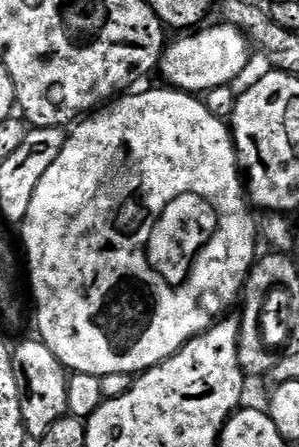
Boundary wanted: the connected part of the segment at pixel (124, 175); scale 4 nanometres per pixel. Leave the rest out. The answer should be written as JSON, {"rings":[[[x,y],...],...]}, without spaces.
{"rings":[[[161,89],[146,90],[143,94],[127,93],[111,101],[105,108],[83,117],[69,131],[60,156],[52,160],[52,168],[48,168],[40,184],[36,184],[32,204],[28,204],[28,216],[20,223],[22,242],[26,245],[24,262],[25,265],[26,262],[30,265],[30,286],[34,289],[34,302],[38,305],[37,337],[44,345],[52,348],[52,356],[60,359],[70,372],[99,376],[133,375],[137,370],[148,370],[151,366],[159,366],[161,362],[168,360],[187,340],[198,334],[196,298],[216,282],[218,248],[232,248],[234,226],[238,226],[238,222],[256,221],[255,211],[244,185],[244,175],[238,164],[234,135],[229,125],[214,116],[201,97],[186,94],[183,90]]]}

